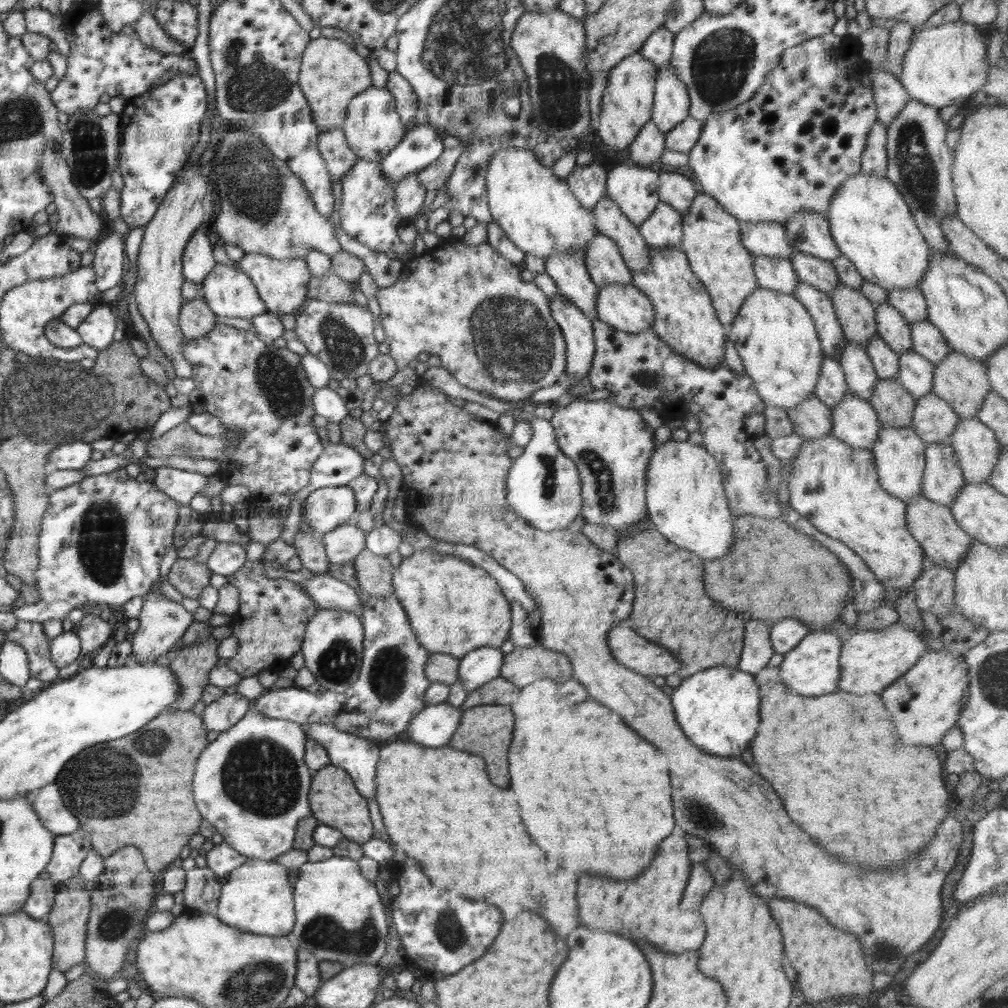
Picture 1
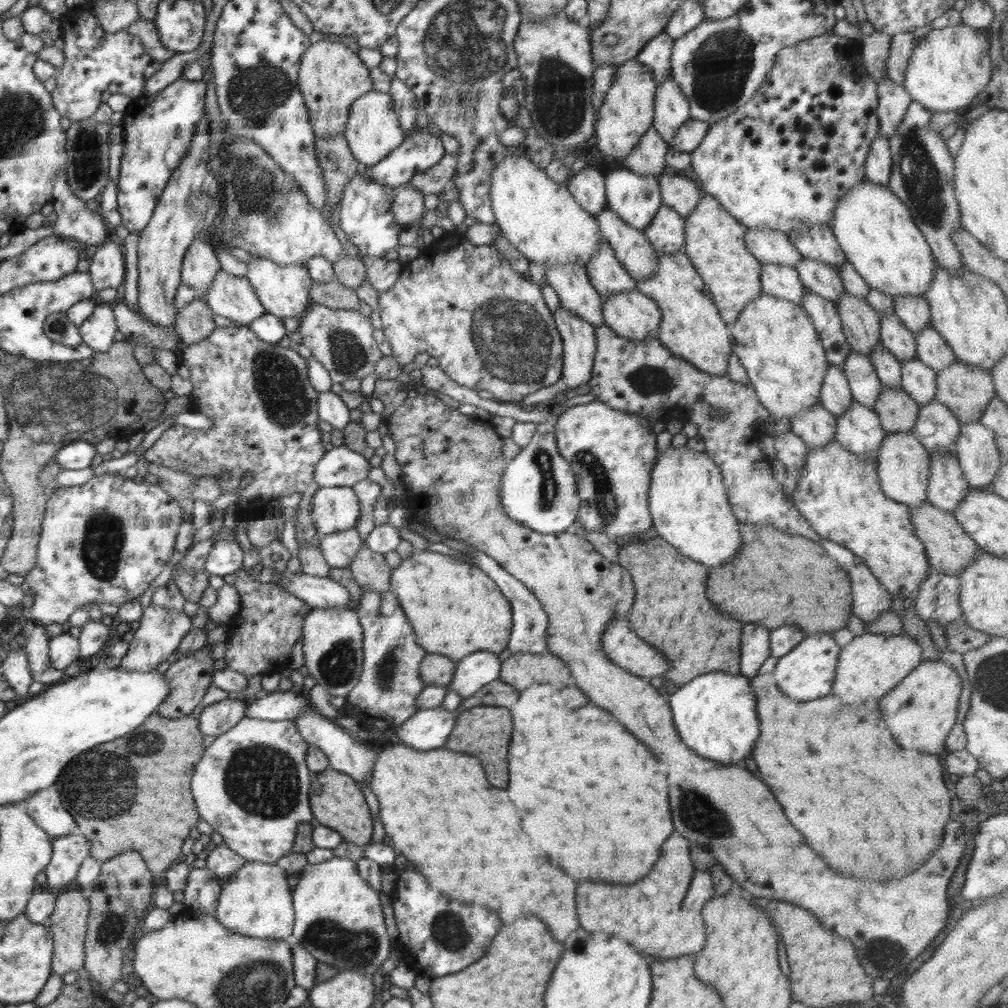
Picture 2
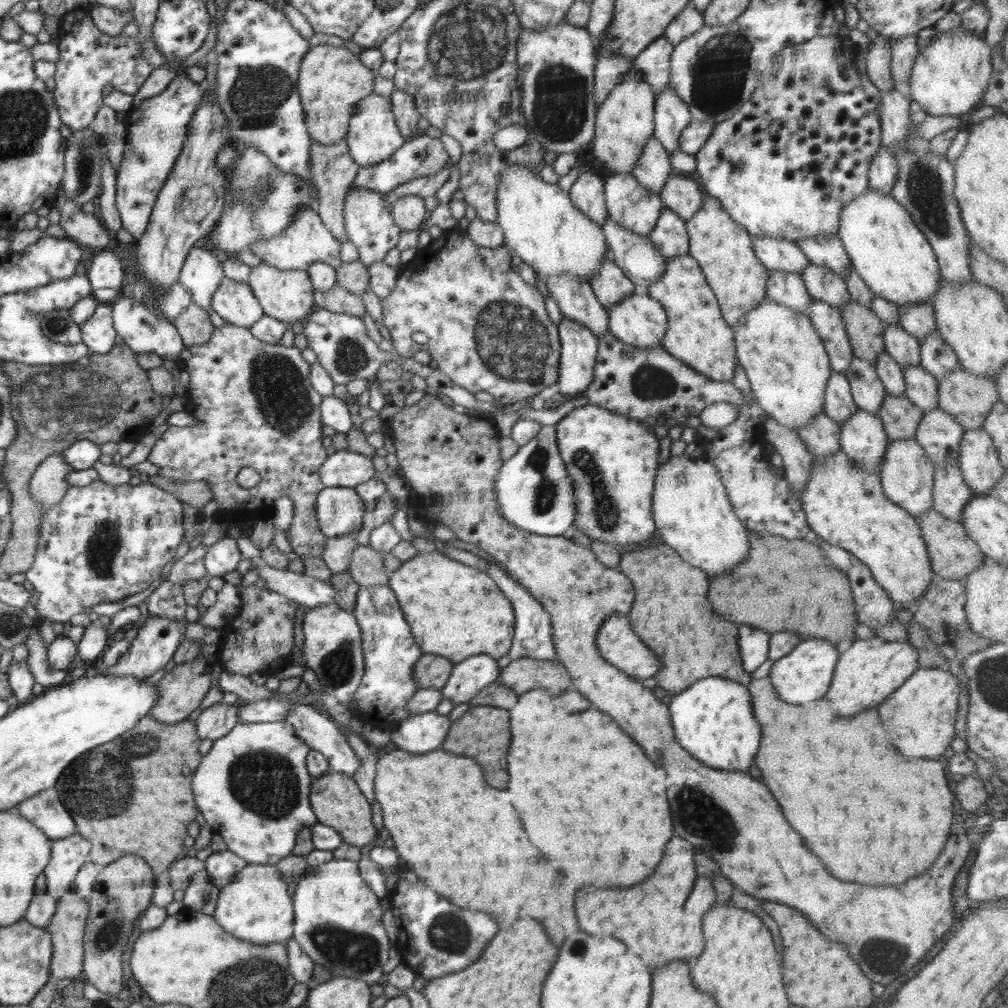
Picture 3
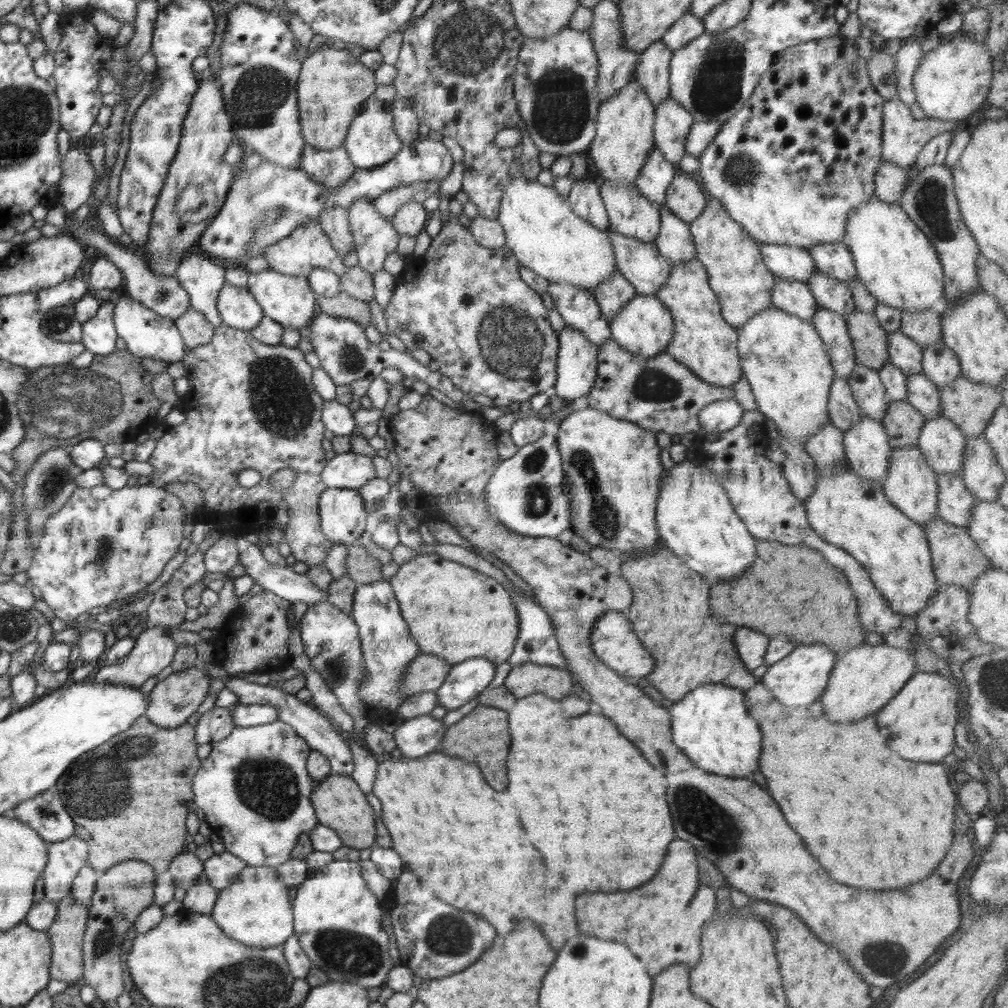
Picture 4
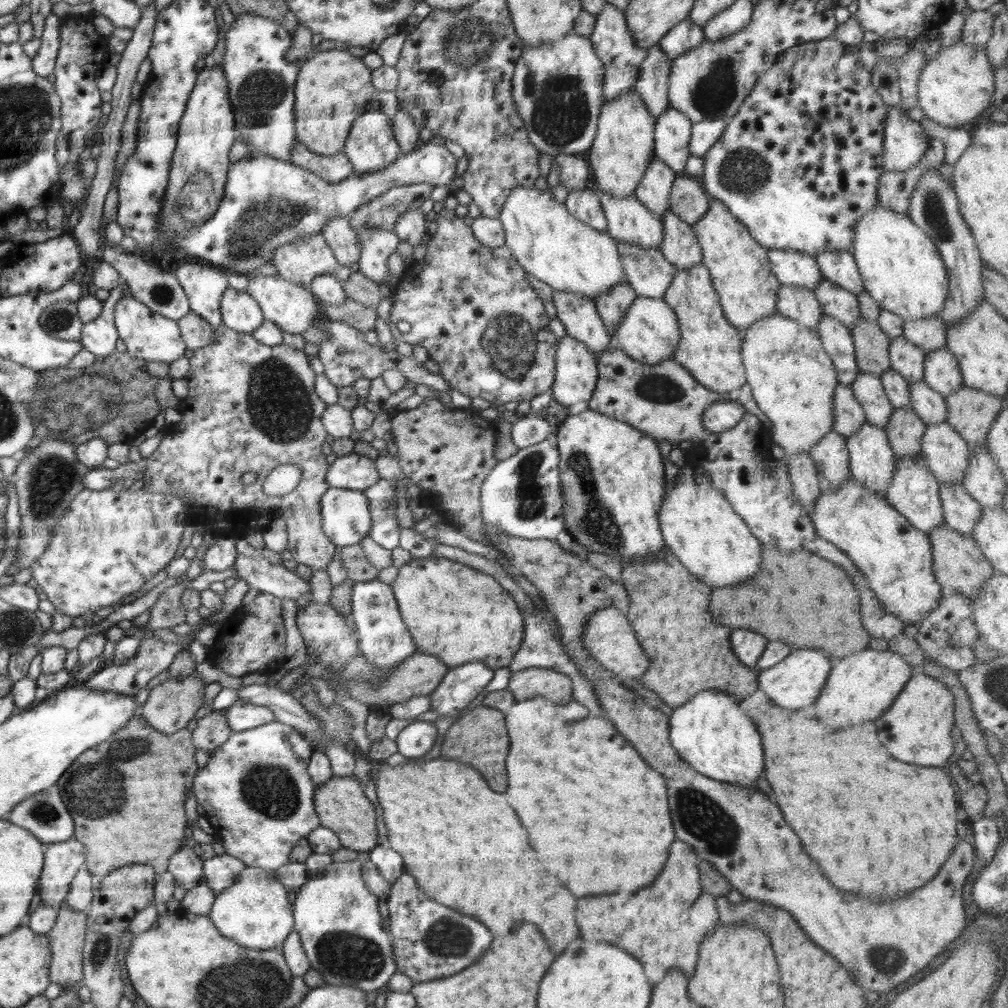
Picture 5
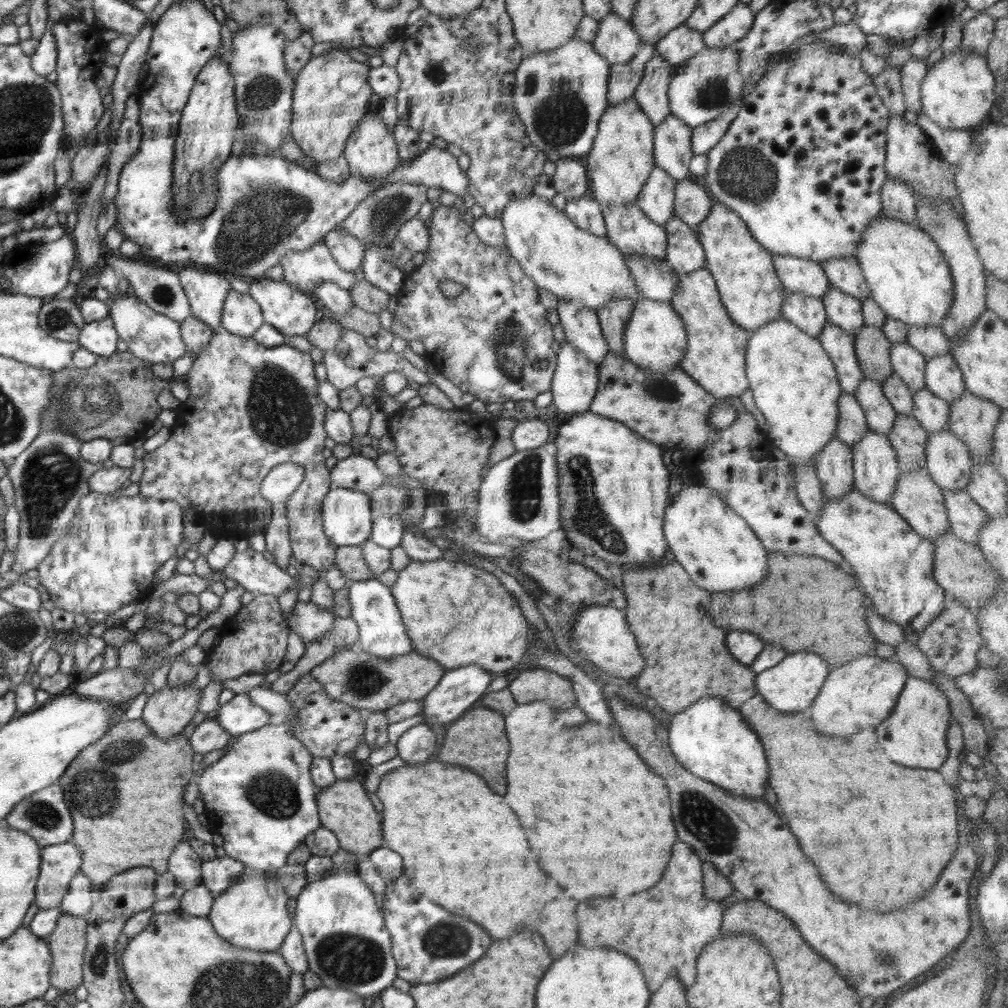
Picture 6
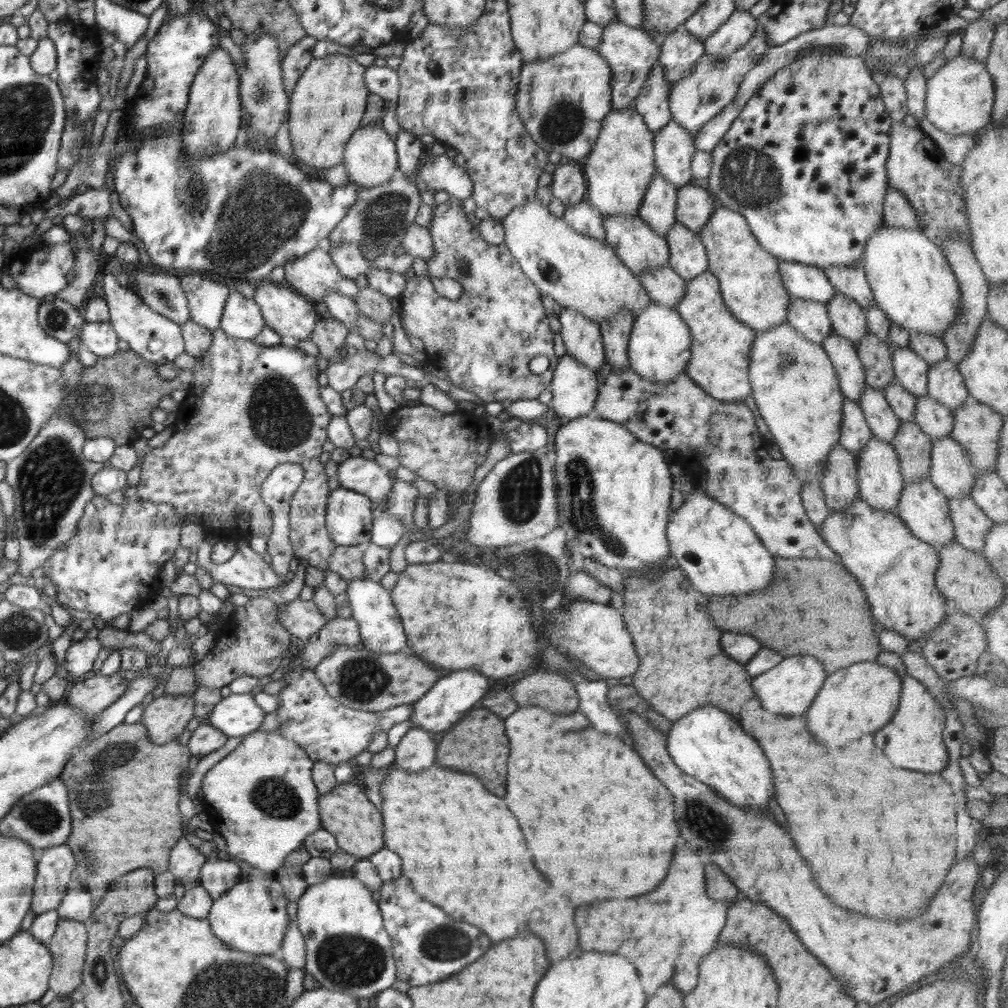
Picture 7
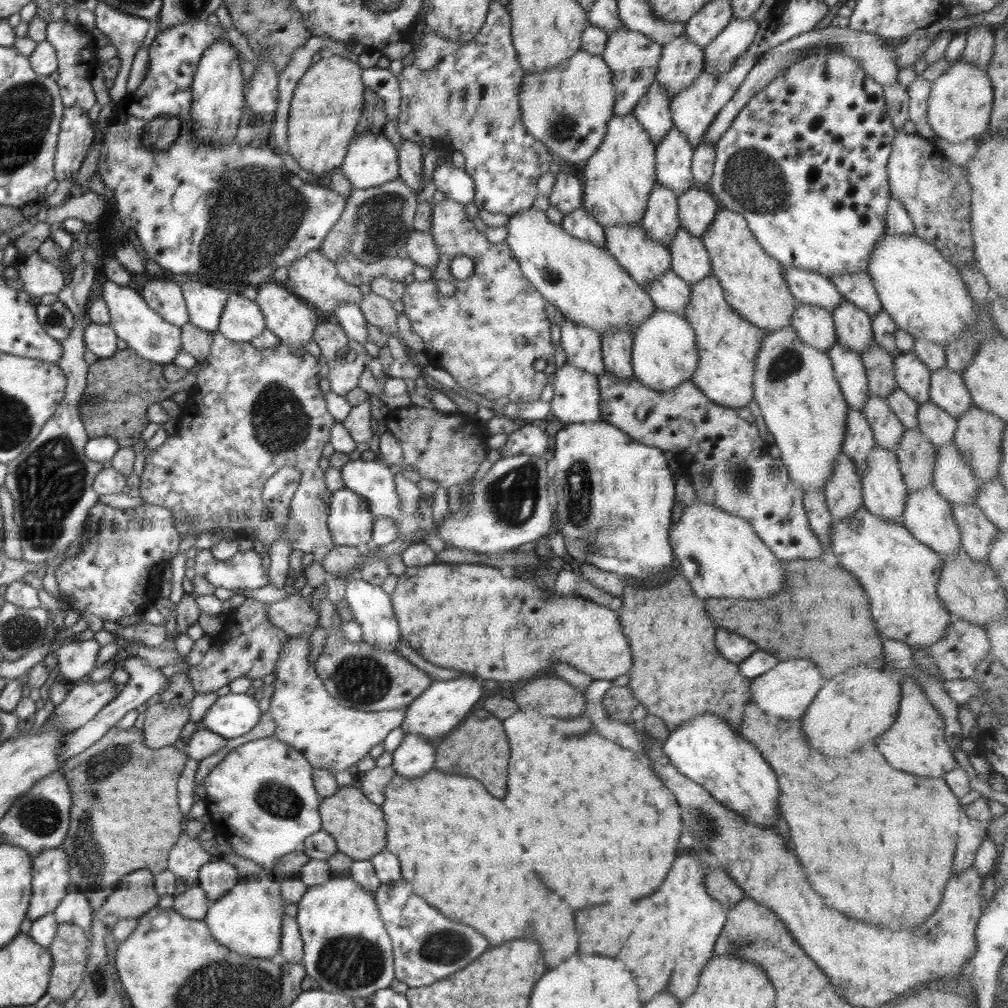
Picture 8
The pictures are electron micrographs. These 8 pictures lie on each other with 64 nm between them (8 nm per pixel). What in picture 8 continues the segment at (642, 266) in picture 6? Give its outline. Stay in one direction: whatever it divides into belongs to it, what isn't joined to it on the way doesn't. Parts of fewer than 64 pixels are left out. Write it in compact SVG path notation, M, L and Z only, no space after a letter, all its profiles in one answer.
M669 270L663 276L649 282L646 292L656 308L684 316L685 306L691 298L691 285L674 271Z

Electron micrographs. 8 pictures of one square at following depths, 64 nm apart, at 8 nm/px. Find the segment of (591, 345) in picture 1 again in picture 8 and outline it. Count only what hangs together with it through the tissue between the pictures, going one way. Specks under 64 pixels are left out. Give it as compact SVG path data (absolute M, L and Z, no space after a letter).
M569 362L556 368L554 374L554 396L549 402L552 414L565 425L599 420L601 396L597 377Z

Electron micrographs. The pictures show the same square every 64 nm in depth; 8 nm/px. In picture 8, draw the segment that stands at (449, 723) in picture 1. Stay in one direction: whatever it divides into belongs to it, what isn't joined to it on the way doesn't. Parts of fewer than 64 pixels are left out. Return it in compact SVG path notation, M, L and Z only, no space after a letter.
M405 734L398 748L391 754L391 767L395 774L406 778L424 776L433 769L436 760L435 747L435 741L419 734Z

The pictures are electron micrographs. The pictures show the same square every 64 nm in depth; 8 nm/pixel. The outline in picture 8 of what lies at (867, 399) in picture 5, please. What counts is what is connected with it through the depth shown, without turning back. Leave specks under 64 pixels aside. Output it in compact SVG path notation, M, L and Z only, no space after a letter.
M868 392L862 412L872 429L875 444L895 452L906 428L891 411L886 399Z

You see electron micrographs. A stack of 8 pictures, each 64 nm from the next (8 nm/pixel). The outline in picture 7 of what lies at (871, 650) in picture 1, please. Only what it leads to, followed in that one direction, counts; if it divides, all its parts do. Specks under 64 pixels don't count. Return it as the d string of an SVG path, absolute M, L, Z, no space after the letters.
M876 660L856 662L826 677L824 686L808 707L808 730L828 748L844 748L864 734L874 734L884 728L899 707L902 681L899 675Z

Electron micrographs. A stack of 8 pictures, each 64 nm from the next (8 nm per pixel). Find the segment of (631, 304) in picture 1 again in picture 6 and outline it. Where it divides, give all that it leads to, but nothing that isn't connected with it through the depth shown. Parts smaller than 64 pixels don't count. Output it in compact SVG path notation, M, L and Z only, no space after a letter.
M638 300L628 319L628 324L624 327L622 344L624 344L624 356L632 364L650 372L666 374L677 364L679 365L680 359L684 357L686 330L684 330L684 323L680 320L680 315L673 309L670 302Z

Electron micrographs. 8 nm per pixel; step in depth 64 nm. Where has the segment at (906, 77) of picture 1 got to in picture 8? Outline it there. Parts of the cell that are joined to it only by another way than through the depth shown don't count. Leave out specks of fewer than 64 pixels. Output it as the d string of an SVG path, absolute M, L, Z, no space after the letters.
M961 58L933 81L927 106L928 125L937 136L952 144L976 139L989 128L993 100L993 86L987 71Z

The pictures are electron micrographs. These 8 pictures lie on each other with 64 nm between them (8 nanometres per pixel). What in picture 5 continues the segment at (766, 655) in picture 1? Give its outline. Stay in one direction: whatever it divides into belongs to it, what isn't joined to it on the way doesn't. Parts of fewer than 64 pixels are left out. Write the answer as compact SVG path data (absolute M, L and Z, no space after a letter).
M734 627L730 633L729 641L733 653L740 659L740 662L754 669L770 640L751 630Z

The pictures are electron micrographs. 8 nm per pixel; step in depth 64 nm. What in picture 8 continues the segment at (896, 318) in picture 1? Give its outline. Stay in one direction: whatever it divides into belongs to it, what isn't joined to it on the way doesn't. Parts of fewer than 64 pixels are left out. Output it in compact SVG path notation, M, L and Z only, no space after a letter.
M913 352L894 358L897 387L914 398L918 404L930 401L931 370Z

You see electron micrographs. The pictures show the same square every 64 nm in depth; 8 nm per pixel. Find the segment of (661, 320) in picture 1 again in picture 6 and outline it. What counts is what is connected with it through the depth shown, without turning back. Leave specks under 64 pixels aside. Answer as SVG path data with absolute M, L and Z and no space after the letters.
M703 267L690 274L678 275L679 283L670 304L680 315L686 330L686 348L684 357L680 359L680 368L702 389L719 399L743 395L749 390L744 359L750 332L730 320L714 277L708 269Z

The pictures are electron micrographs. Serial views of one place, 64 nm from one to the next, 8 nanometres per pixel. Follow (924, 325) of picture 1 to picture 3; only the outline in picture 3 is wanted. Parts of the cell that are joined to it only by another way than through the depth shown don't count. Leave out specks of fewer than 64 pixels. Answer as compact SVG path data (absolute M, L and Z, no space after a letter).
M938 333L928 335L920 341L920 365L936 377L936 381L944 379L954 369L960 366L958 358L951 347L939 336Z

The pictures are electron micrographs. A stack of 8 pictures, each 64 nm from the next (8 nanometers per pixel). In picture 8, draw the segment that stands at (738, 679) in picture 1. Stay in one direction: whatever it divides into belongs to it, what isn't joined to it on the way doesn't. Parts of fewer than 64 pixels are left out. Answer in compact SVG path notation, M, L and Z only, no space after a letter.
M711 712L699 714L681 724L663 744L663 752L680 774L703 786L720 805L736 811L744 817L748 825L772 826L778 816L778 782L776 774L760 751L746 738L735 732L733 728L719 716Z

